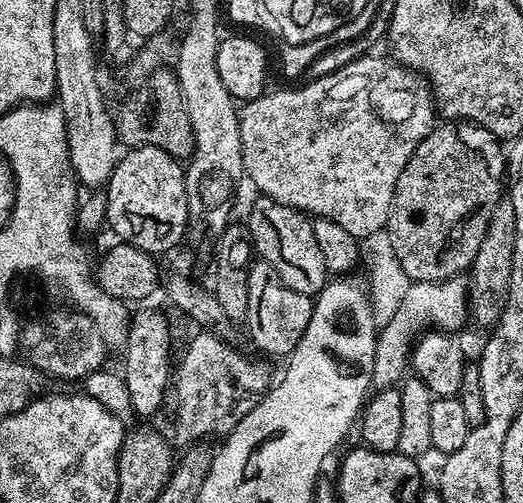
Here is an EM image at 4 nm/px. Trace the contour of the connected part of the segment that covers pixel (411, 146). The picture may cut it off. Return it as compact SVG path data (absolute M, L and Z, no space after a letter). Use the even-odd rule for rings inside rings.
M364 56L361 60L352 60L301 88L288 88L285 92L265 91L263 96L256 100L247 101L239 109L240 133L242 134L242 158L245 177L252 182L261 195L268 196L272 201L280 202L283 205L298 209L313 217L321 216L330 222L338 222L346 234L354 234L357 238L372 236L375 232L383 233L388 222L388 211L394 198L394 186L406 166L410 162L410 154L430 134L438 120L436 101L432 98L432 90L428 87L427 80L419 72L413 72L411 68L396 63L395 60L384 56Z

